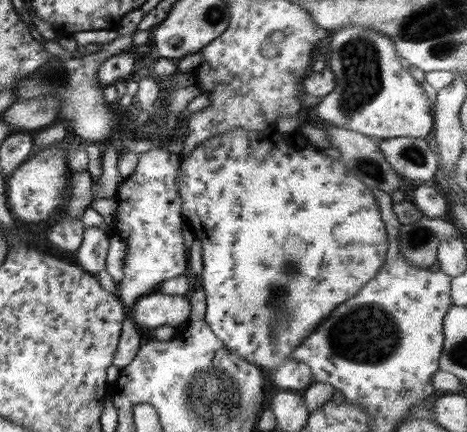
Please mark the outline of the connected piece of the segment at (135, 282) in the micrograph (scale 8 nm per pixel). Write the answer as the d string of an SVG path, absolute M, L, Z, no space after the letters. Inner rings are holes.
M155 148L141 153L135 172L124 178L119 191L117 191L117 223L115 223L114 234L121 237L127 248L127 255L123 262L124 278L119 282L119 298L129 312L135 306L135 301L155 288L161 287L166 280L182 275L187 268L189 254L183 242L183 222L181 216L181 204L179 204L179 188L177 188L177 175L179 175L180 154L171 153L169 150Z

